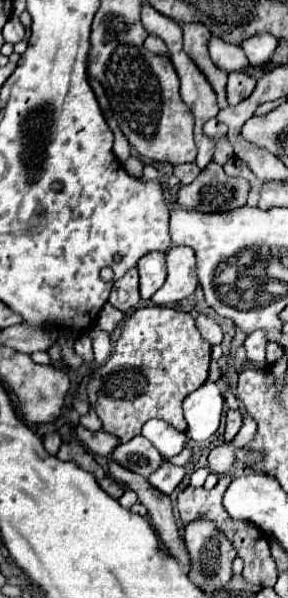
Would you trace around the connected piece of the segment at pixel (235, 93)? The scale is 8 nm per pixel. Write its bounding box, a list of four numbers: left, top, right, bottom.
[228,72,256,106]

